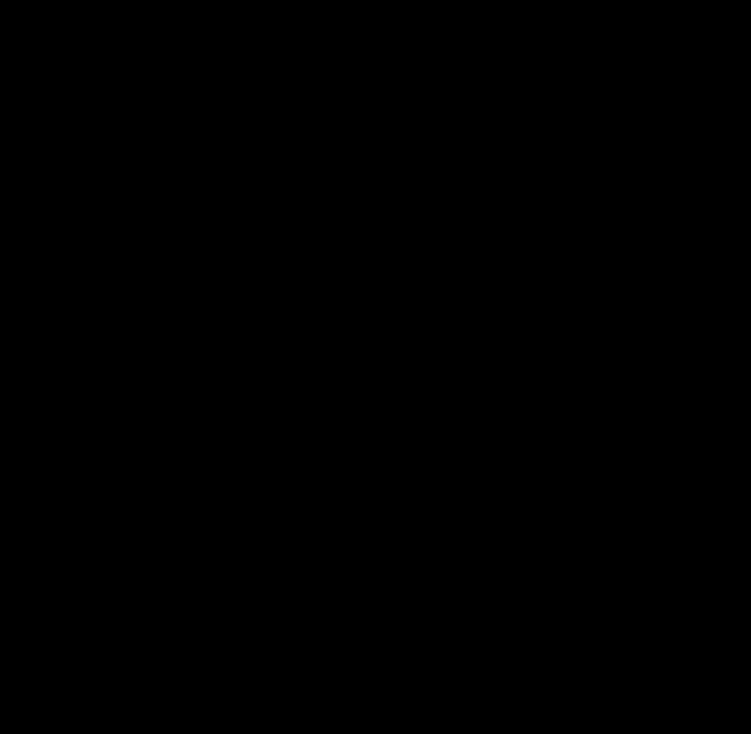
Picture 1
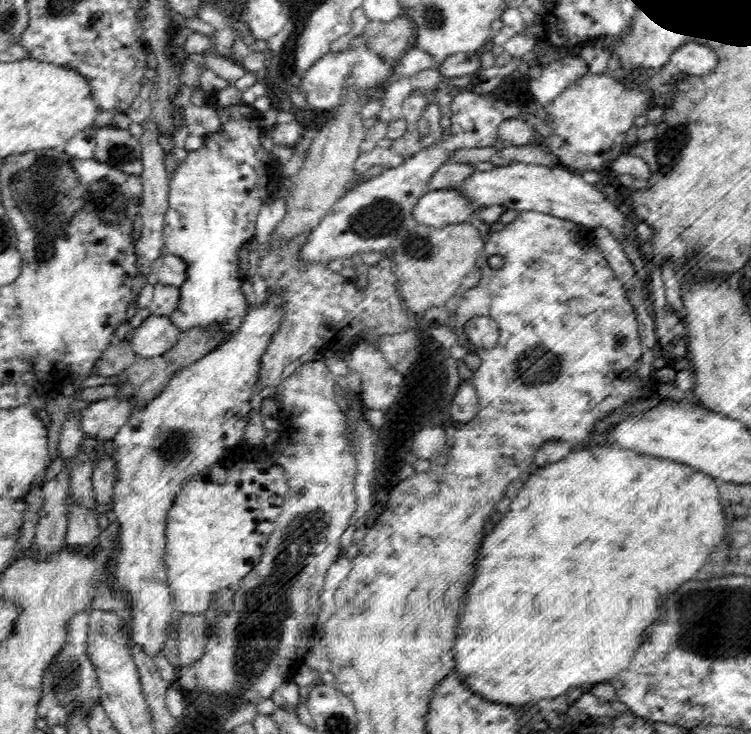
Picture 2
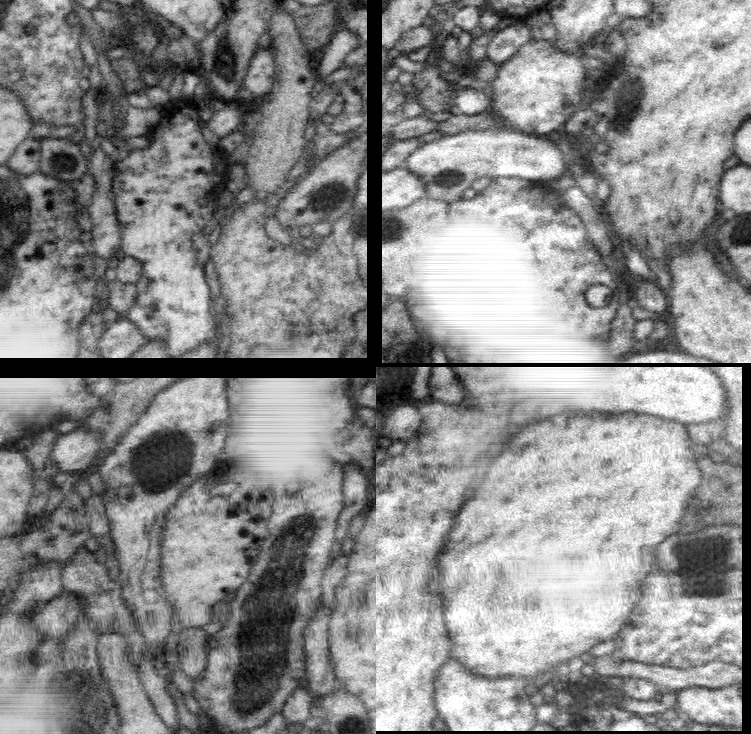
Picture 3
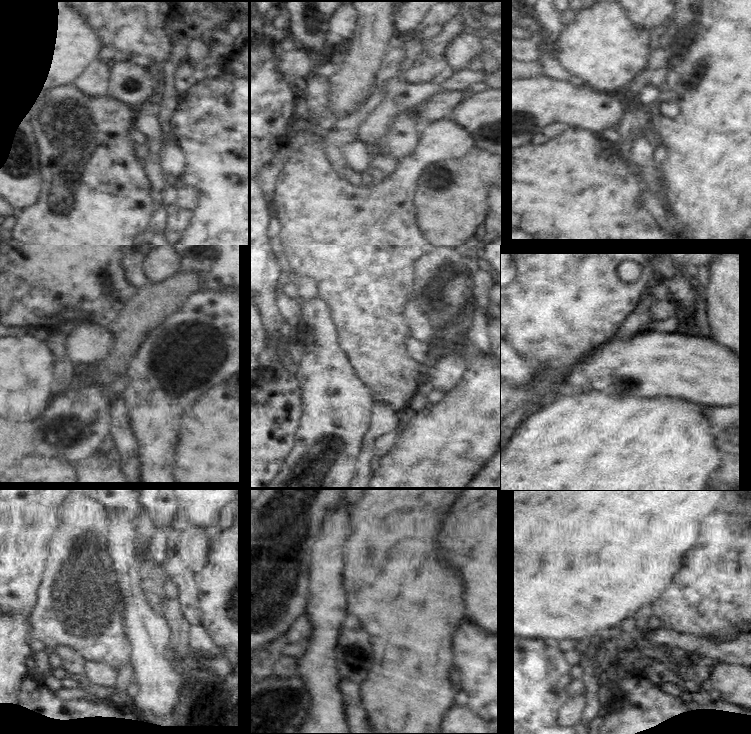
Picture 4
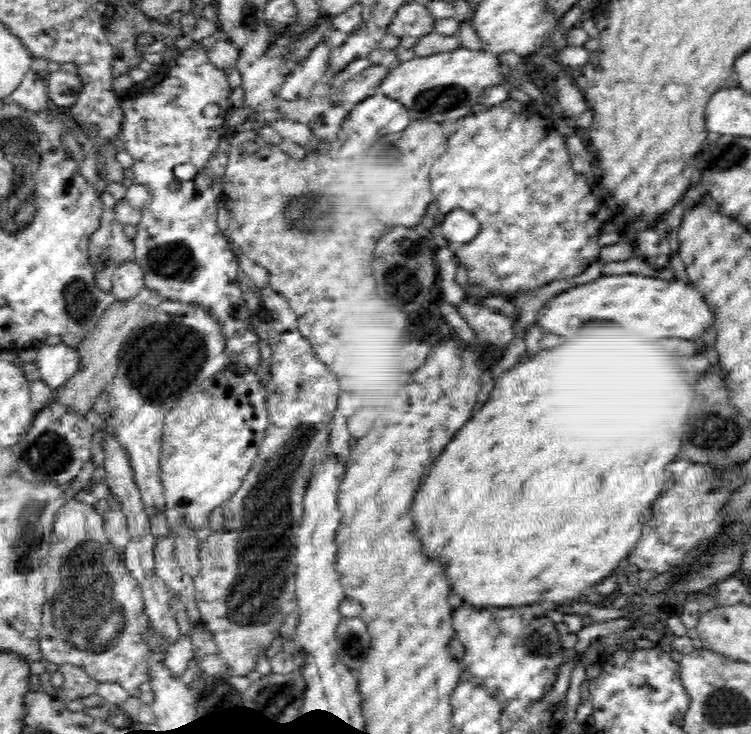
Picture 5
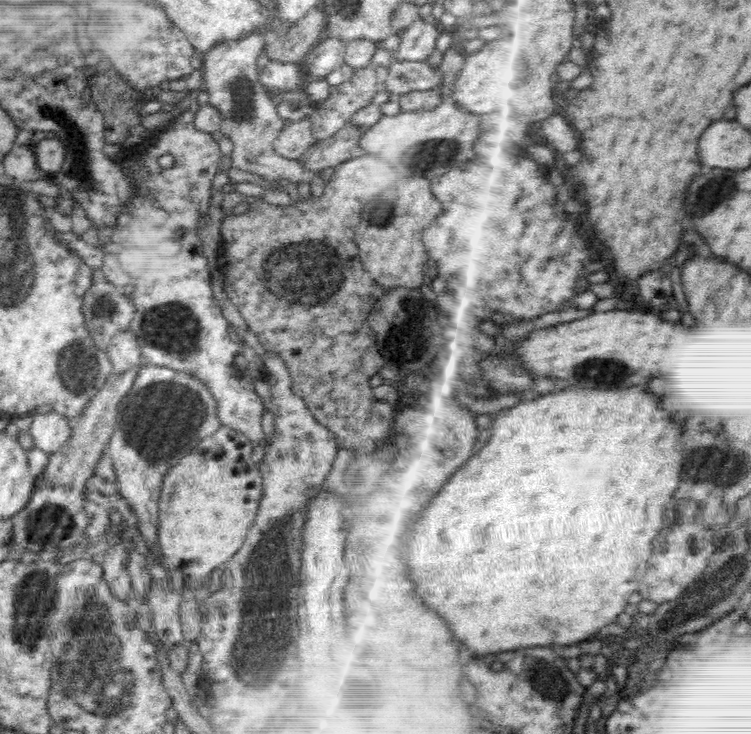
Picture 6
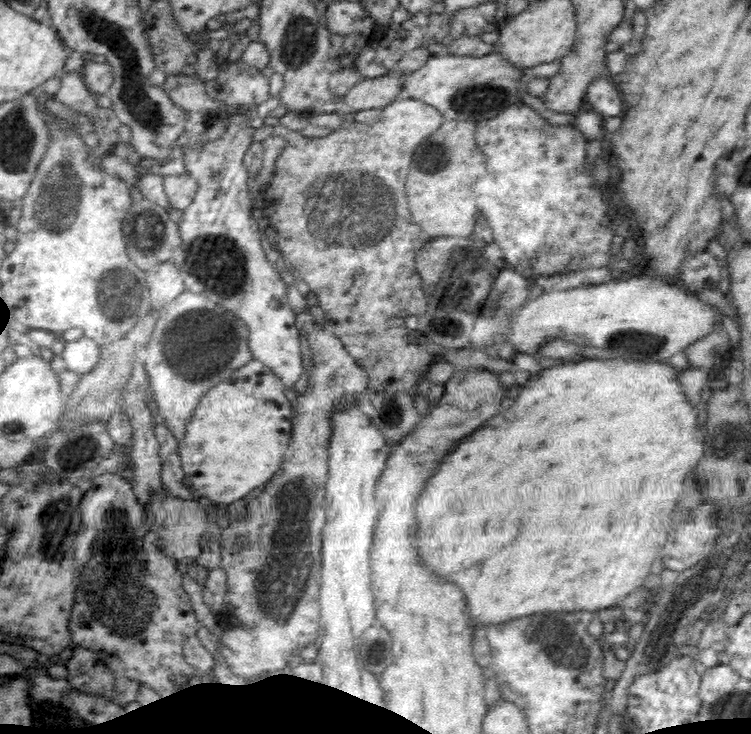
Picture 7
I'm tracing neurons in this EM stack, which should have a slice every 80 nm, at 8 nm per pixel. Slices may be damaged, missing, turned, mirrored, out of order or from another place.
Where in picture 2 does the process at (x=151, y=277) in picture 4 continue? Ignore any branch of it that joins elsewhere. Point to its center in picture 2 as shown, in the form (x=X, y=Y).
(x=157, y=336)

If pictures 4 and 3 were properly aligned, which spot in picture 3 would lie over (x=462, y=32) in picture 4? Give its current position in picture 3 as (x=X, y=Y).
(x=396, y=83)

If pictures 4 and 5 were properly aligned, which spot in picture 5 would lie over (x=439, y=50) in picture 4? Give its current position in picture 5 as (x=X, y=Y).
(x=373, y=24)

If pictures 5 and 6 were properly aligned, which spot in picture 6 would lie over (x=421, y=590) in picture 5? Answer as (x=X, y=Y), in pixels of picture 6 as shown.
(x=430, y=632)

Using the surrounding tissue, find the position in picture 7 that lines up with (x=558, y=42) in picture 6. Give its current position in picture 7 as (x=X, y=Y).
(x=613, y=9)

